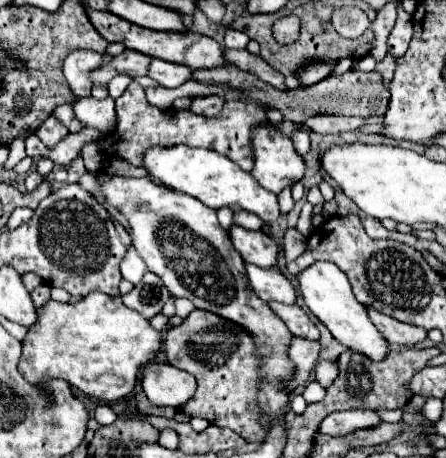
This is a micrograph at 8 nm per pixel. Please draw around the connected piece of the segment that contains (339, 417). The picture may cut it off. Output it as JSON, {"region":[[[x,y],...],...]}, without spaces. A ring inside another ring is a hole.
{"region":[[[348,410],[348,412],[332,412],[320,424],[318,432],[328,436],[346,436],[358,428],[378,426],[380,418],[372,410]]]}

